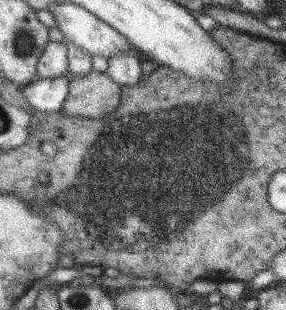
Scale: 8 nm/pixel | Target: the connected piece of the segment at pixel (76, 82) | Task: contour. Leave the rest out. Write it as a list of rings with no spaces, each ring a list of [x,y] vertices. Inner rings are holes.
[[[93,70],[87,75],[71,75],[69,95],[62,112],[67,117],[85,117],[99,121],[117,112],[121,106],[122,86],[106,72]]]

